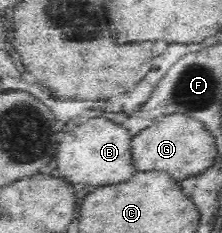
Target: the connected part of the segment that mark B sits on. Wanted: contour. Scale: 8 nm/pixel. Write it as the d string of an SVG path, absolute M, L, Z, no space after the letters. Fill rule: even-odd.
M91 118L75 128L71 128L59 144L57 160L59 172L67 182L73 184L93 184L107 186L129 180L137 170L133 166L131 154L131 134L124 126L117 126L107 118Z

